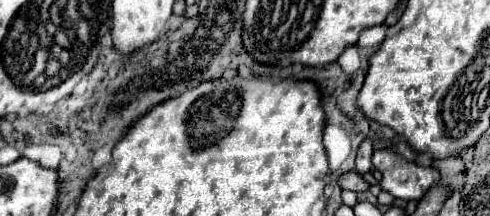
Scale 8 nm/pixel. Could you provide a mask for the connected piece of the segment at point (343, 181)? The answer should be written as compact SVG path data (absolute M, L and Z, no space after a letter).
M345 172L337 178L337 184L341 186L341 190L353 190L353 192L365 192L369 190L369 184L365 182L365 178L357 172Z

